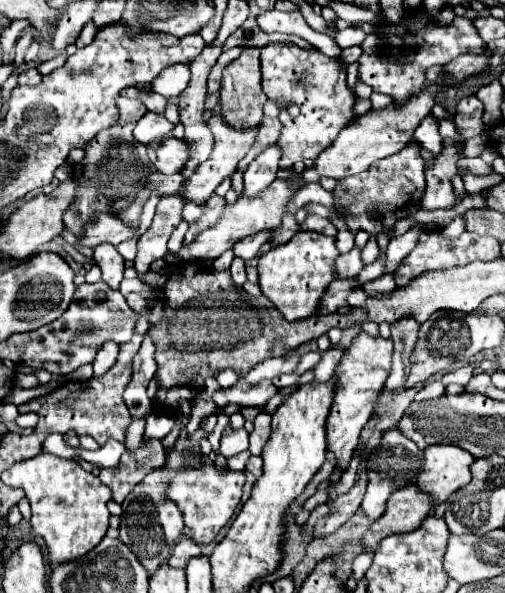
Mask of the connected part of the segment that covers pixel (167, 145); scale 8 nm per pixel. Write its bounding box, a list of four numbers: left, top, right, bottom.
[155,137,189,175]

